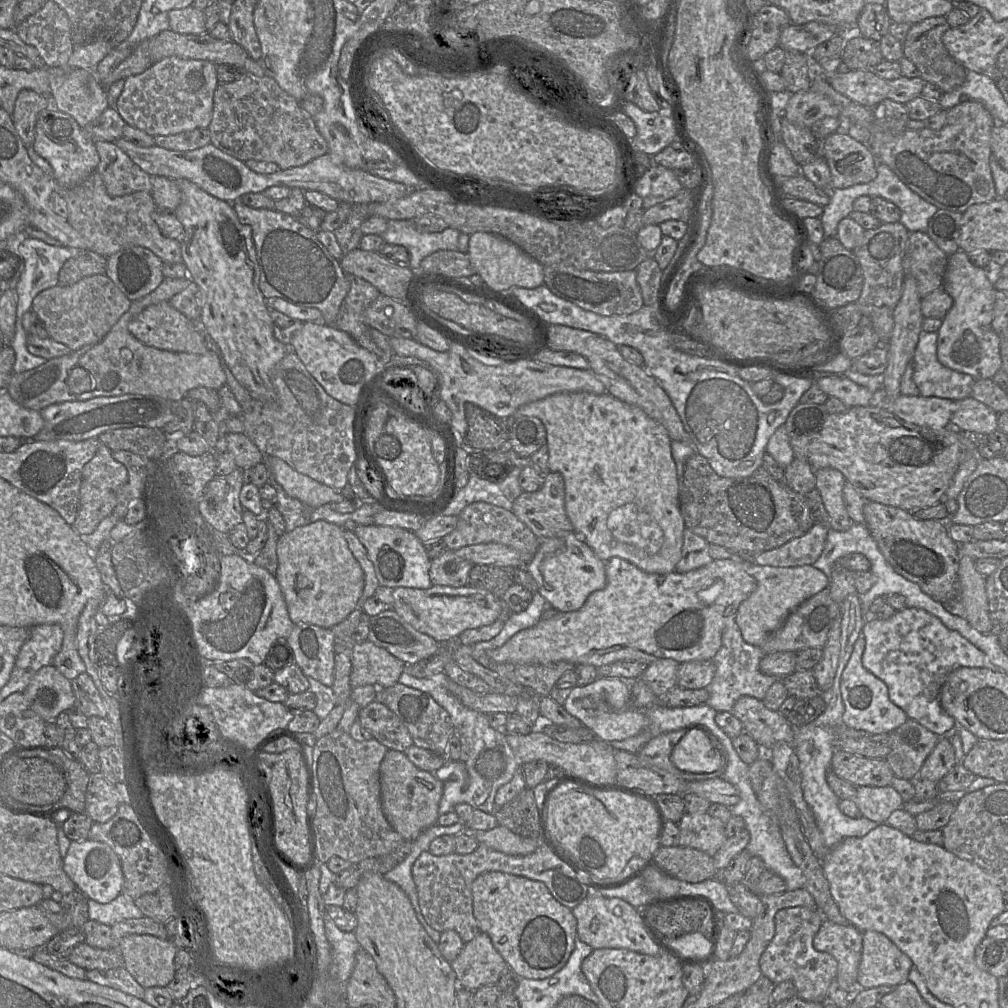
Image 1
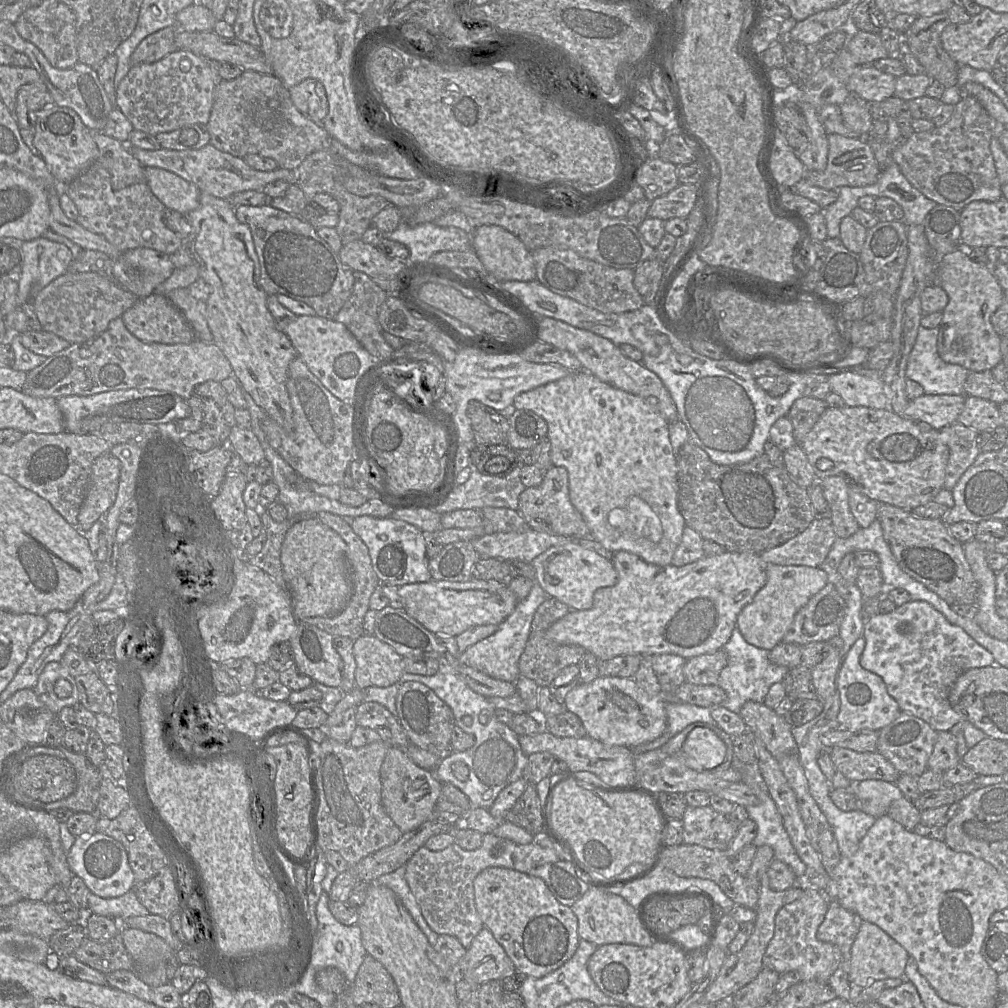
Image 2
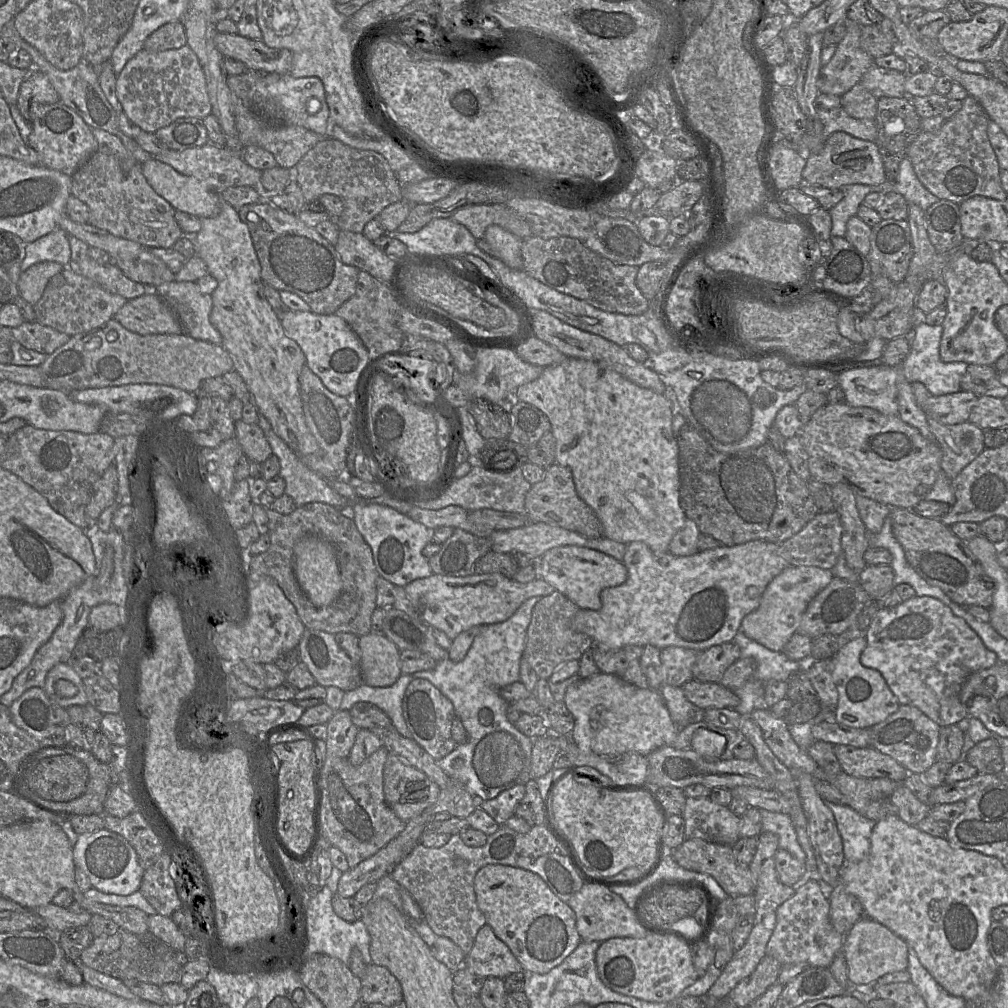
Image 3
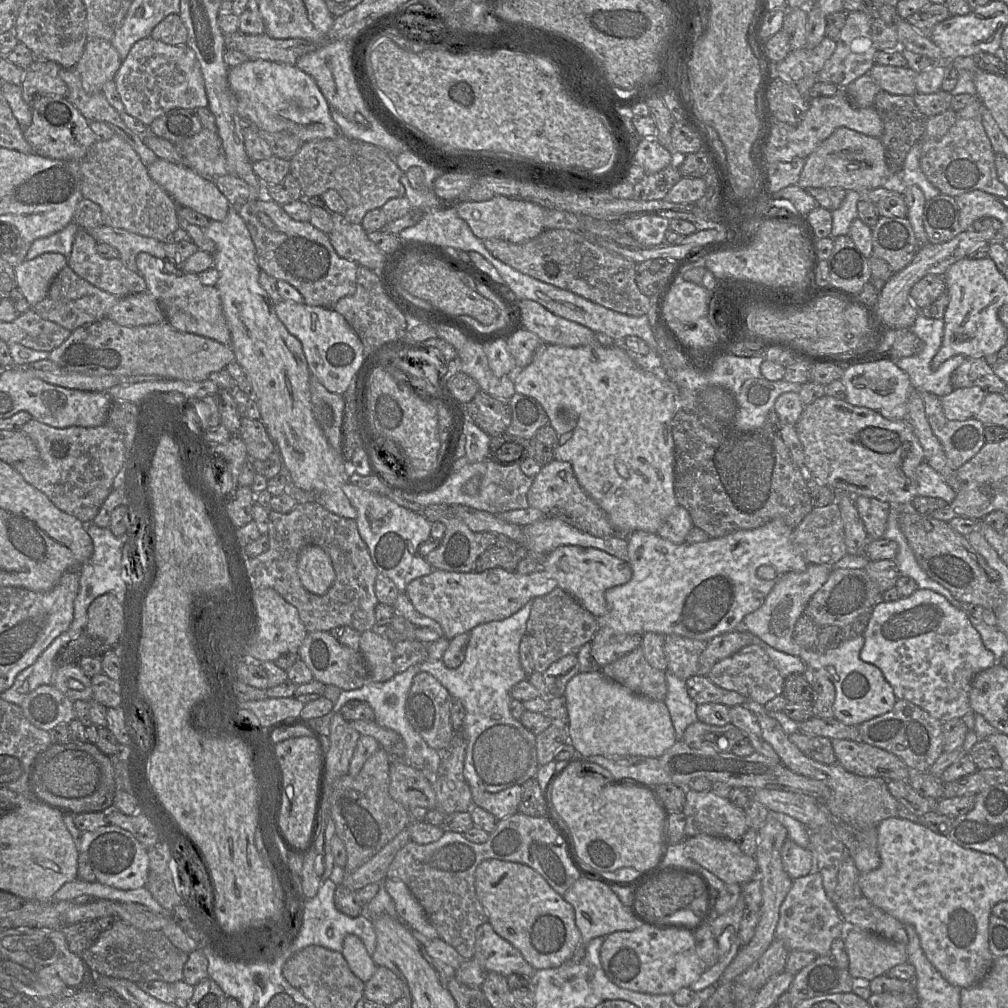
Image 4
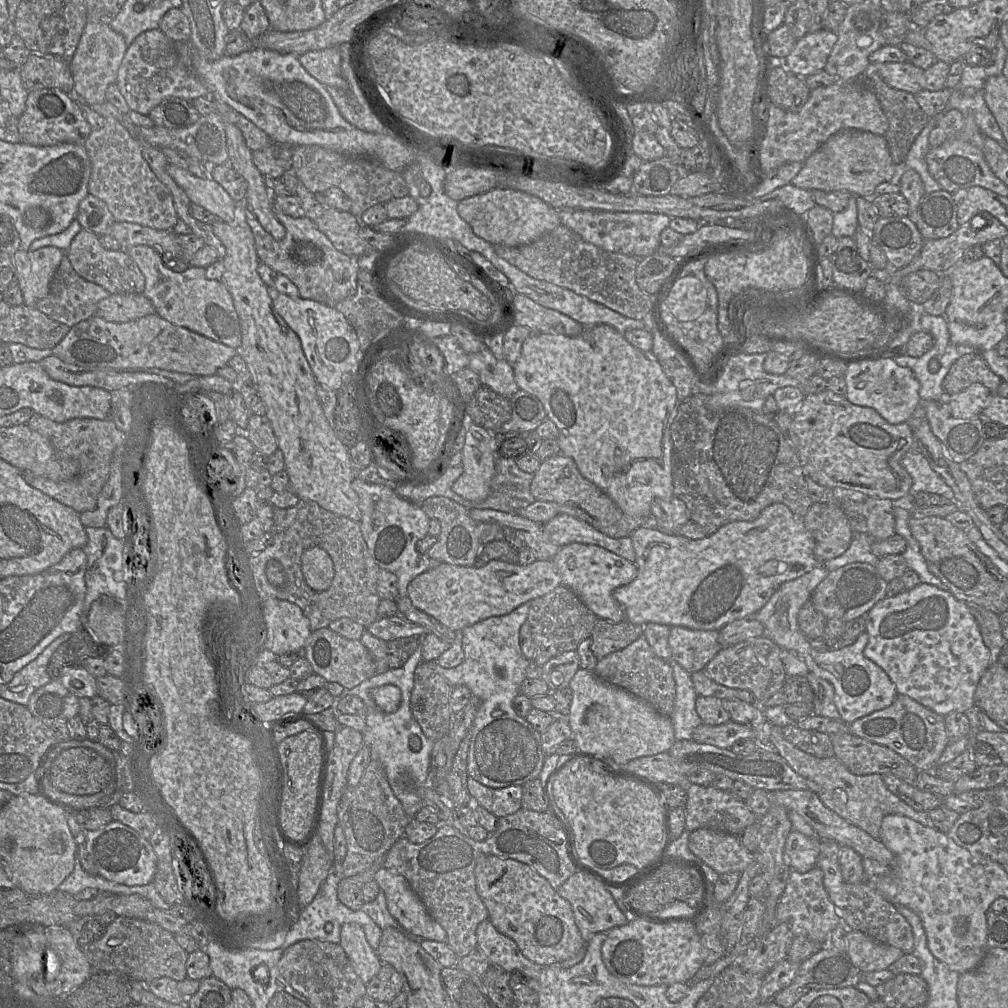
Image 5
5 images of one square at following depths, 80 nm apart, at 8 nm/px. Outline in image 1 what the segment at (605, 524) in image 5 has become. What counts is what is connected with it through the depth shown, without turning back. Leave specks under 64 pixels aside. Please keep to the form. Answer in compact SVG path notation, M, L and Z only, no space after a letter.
M551 472L535 492L522 492L512 512L539 539L574 532L565 510L565 482L561 473Z

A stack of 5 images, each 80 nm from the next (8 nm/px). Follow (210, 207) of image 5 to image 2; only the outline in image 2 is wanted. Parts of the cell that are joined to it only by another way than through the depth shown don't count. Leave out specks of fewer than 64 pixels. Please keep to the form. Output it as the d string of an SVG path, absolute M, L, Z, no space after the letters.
M144 167L146 183L168 210L187 214L200 205L199 188L180 176L157 167Z

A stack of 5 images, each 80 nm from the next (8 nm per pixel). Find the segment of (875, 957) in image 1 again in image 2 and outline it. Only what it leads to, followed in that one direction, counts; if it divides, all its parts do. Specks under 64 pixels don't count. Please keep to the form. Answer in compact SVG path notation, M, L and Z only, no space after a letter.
M863 921L851 948L849 982L866 988L875 981L902 978L909 955L907 951L877 925Z

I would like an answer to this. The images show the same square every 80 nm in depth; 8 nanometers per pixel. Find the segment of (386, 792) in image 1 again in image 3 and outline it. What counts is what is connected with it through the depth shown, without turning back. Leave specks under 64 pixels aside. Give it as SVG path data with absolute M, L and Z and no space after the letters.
M388 752L383 770L383 790L387 805L406 823L433 805L441 789L422 771Z

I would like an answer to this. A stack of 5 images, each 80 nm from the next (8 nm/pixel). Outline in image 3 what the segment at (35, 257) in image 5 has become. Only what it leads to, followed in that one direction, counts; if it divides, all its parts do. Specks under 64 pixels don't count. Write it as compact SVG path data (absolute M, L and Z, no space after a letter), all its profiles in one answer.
M54 261L39 262L30 266L20 274L17 283L19 295L34 306L42 297L49 280L63 269L64 266Z

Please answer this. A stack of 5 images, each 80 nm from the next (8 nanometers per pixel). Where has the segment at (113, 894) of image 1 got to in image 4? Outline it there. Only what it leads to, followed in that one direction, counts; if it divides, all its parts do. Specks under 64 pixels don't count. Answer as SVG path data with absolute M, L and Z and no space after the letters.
M109 824L95 831L82 832L76 843L78 855L85 856L98 882L121 890L145 886L149 869L148 850L130 832Z

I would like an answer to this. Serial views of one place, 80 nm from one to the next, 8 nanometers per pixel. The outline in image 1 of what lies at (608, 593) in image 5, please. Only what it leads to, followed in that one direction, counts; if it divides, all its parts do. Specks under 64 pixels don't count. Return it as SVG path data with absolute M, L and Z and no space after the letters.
M575 532L540 539L539 547L527 563L527 569L538 585L538 592L557 612L580 609L588 596L606 586L606 561L599 559Z

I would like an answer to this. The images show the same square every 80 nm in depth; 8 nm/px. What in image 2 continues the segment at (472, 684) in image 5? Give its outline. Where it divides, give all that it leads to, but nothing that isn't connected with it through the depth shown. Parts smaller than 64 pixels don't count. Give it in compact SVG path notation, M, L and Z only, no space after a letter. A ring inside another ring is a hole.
M535 583L529 595L519 601L512 613L498 625L496 632L476 642L461 653L458 658L459 662L492 678L515 683L520 675L519 659L528 642L534 614L547 597L544 590ZM439 665L438 672L431 676L403 673L400 681L417 681L429 687L451 708L455 724L464 732L474 736L472 747L462 752L453 752L441 760L434 770L429 771L441 783L450 783L465 794L471 803L471 809L489 810L501 790L524 776L528 756L520 747L518 735L497 719L496 708L489 700L491 697L473 691L446 665ZM456 762L463 762L468 768L468 777L465 781L457 779L452 771L452 765Z

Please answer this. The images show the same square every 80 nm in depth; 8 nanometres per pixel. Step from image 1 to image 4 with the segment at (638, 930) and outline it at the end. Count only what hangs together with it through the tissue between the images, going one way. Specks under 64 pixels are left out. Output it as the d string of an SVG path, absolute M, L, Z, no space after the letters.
M580 876L562 897L573 906L575 923L583 944L589 944L596 937L606 937L614 932L633 931L641 925L620 902L610 886L599 881Z

